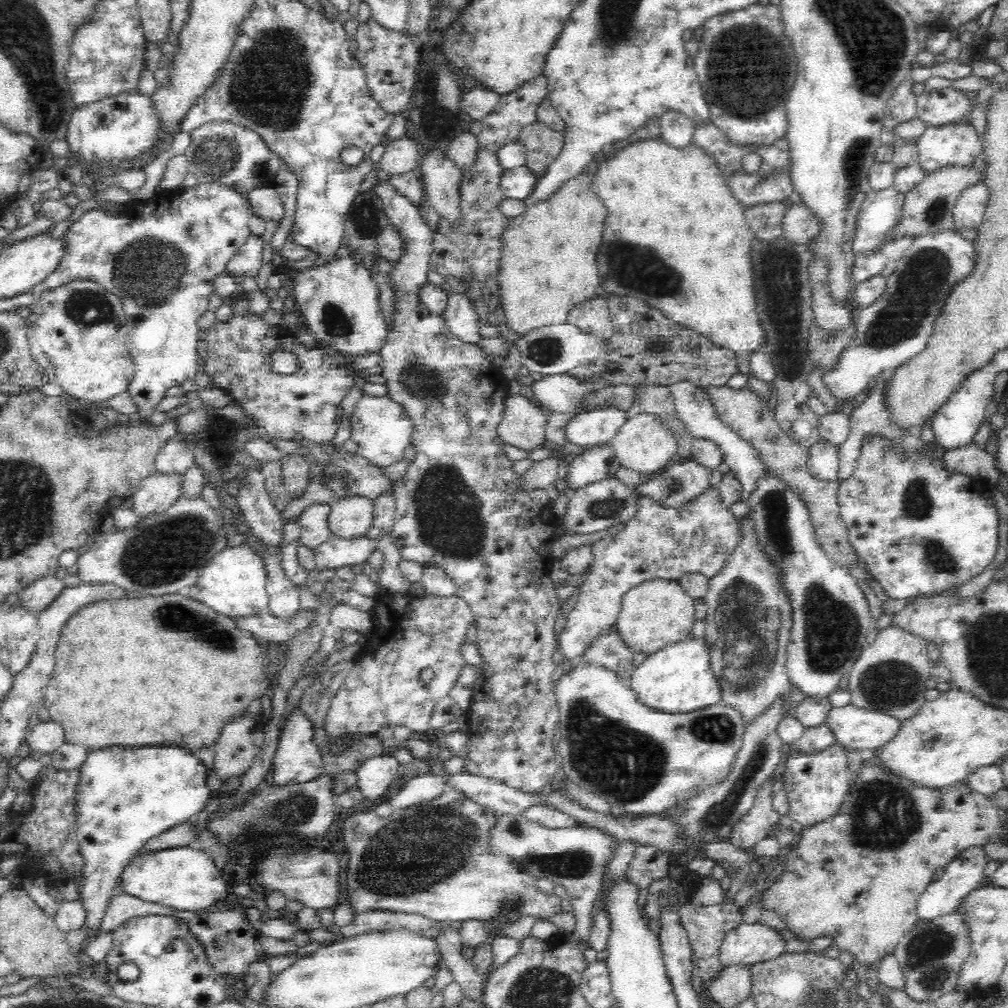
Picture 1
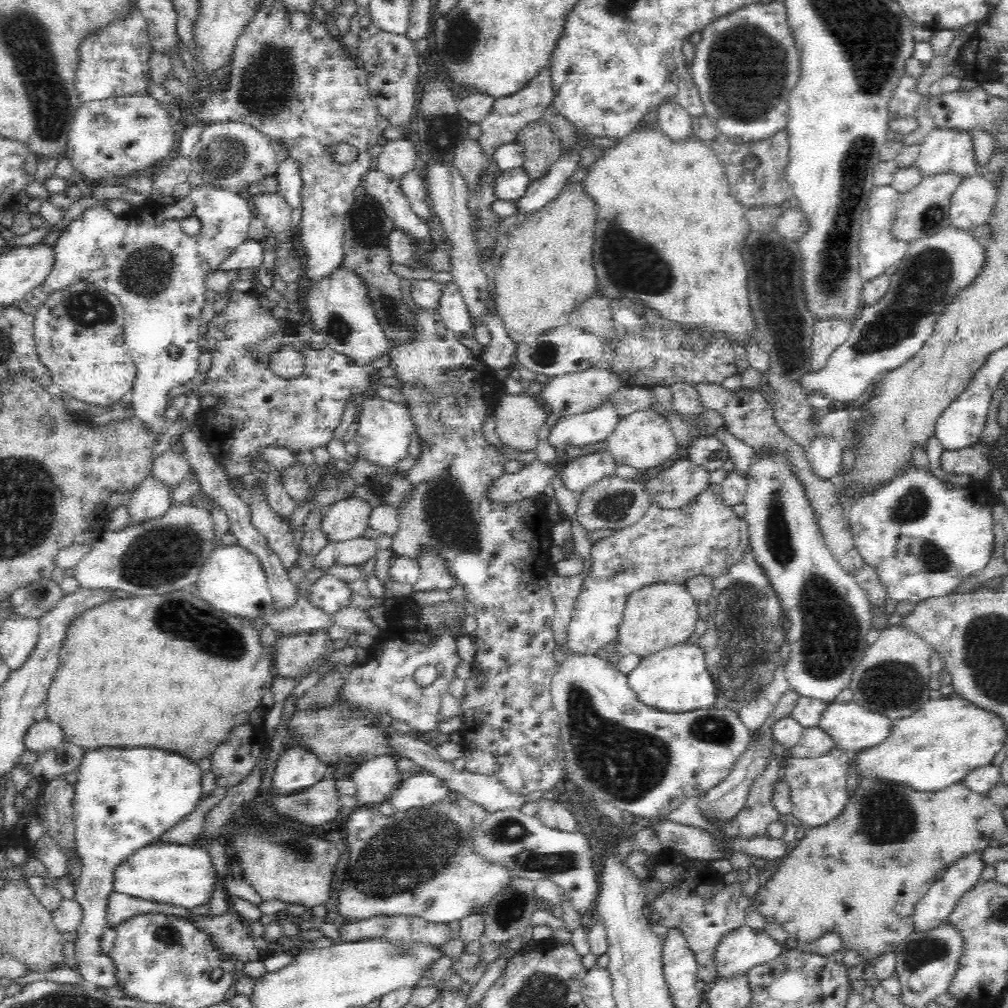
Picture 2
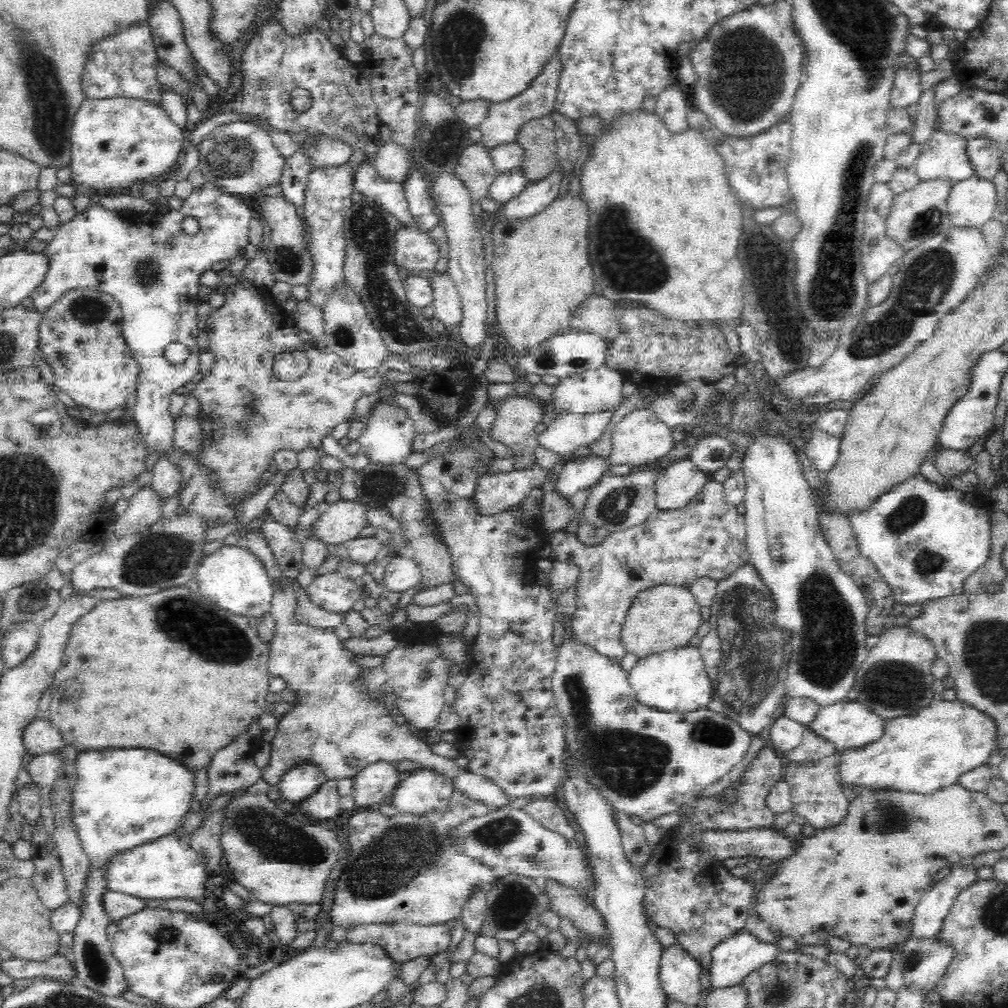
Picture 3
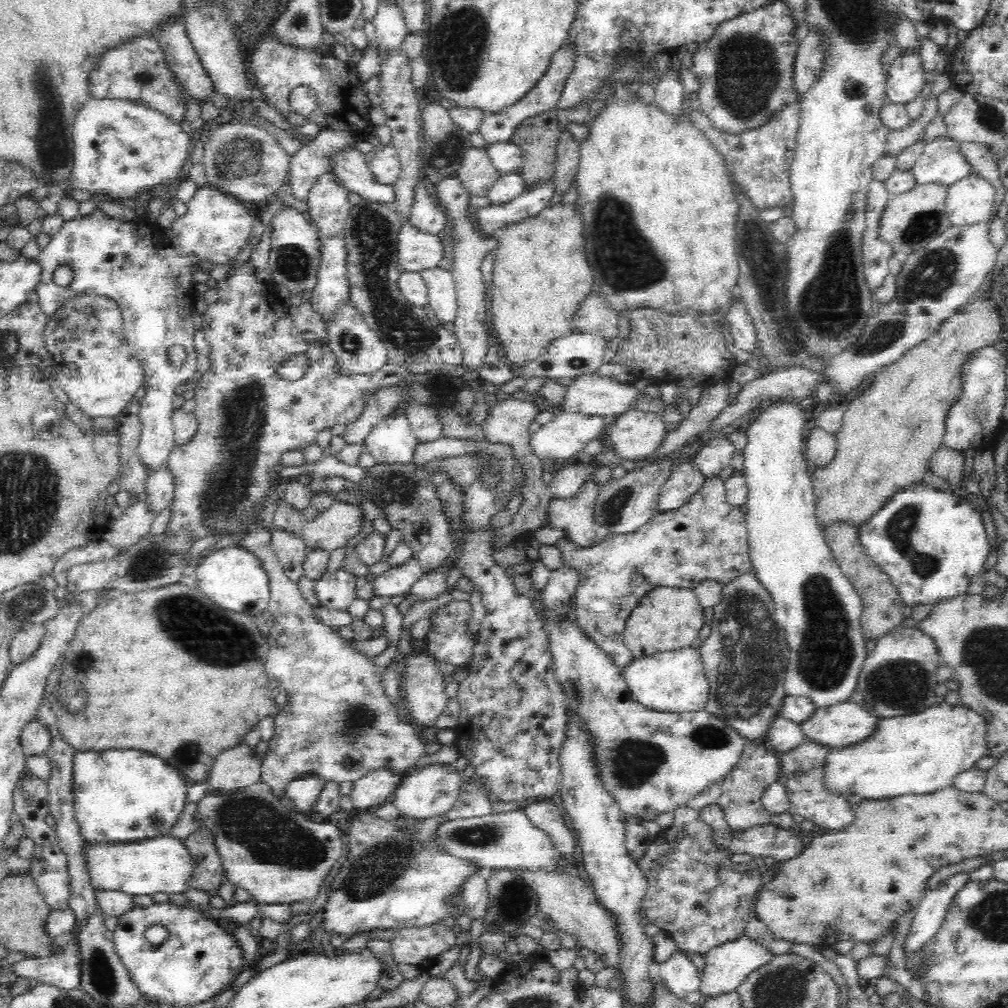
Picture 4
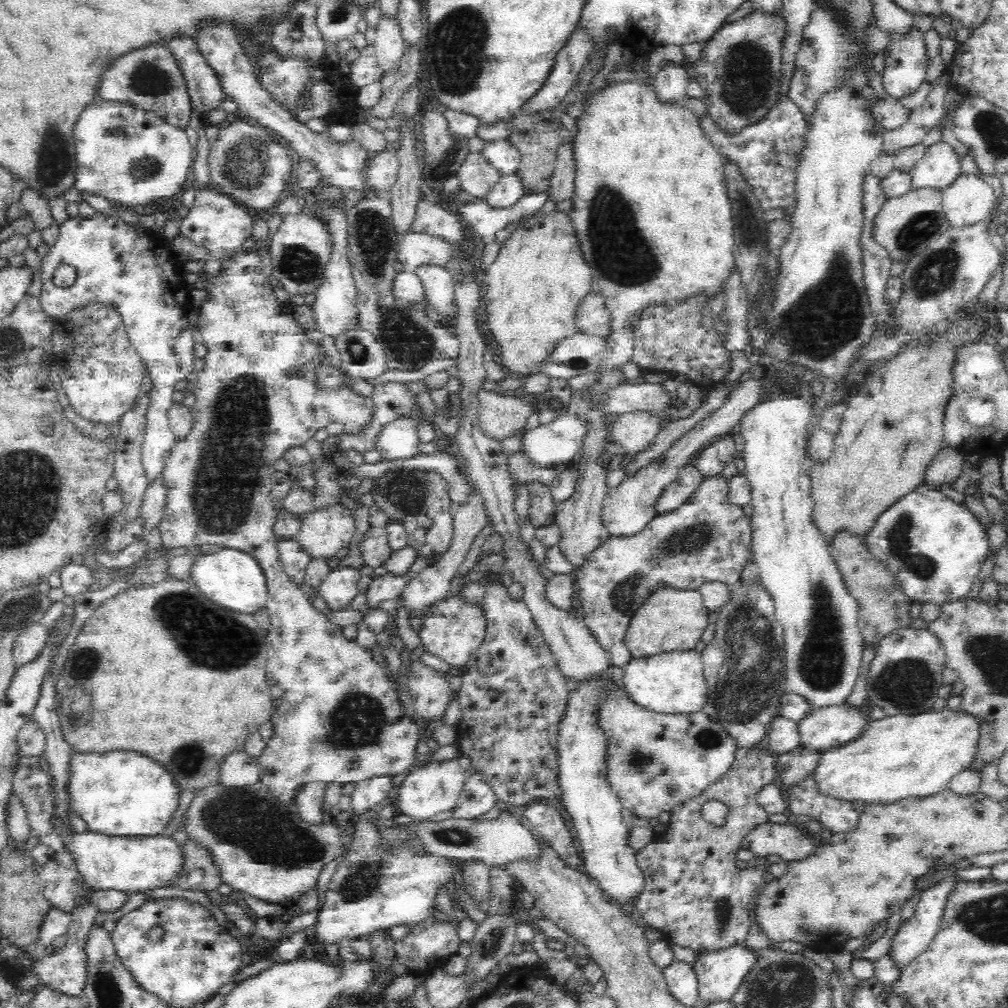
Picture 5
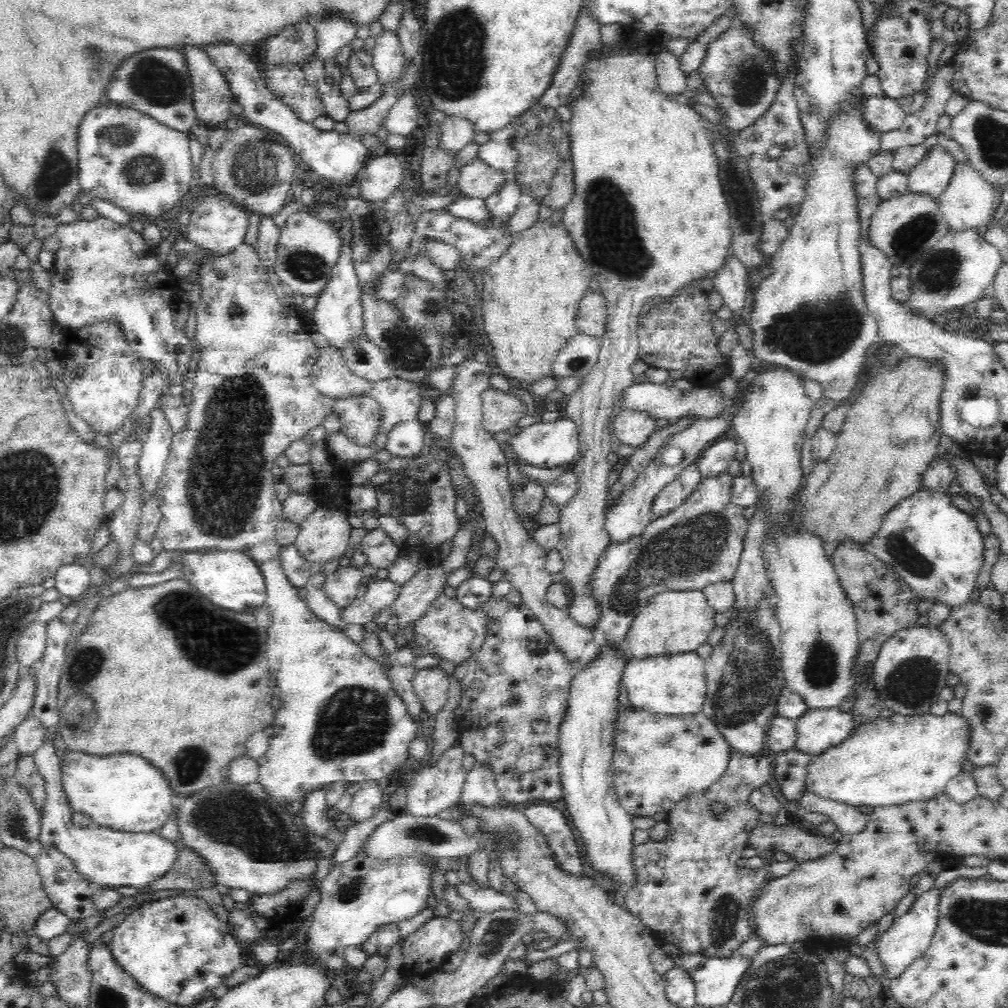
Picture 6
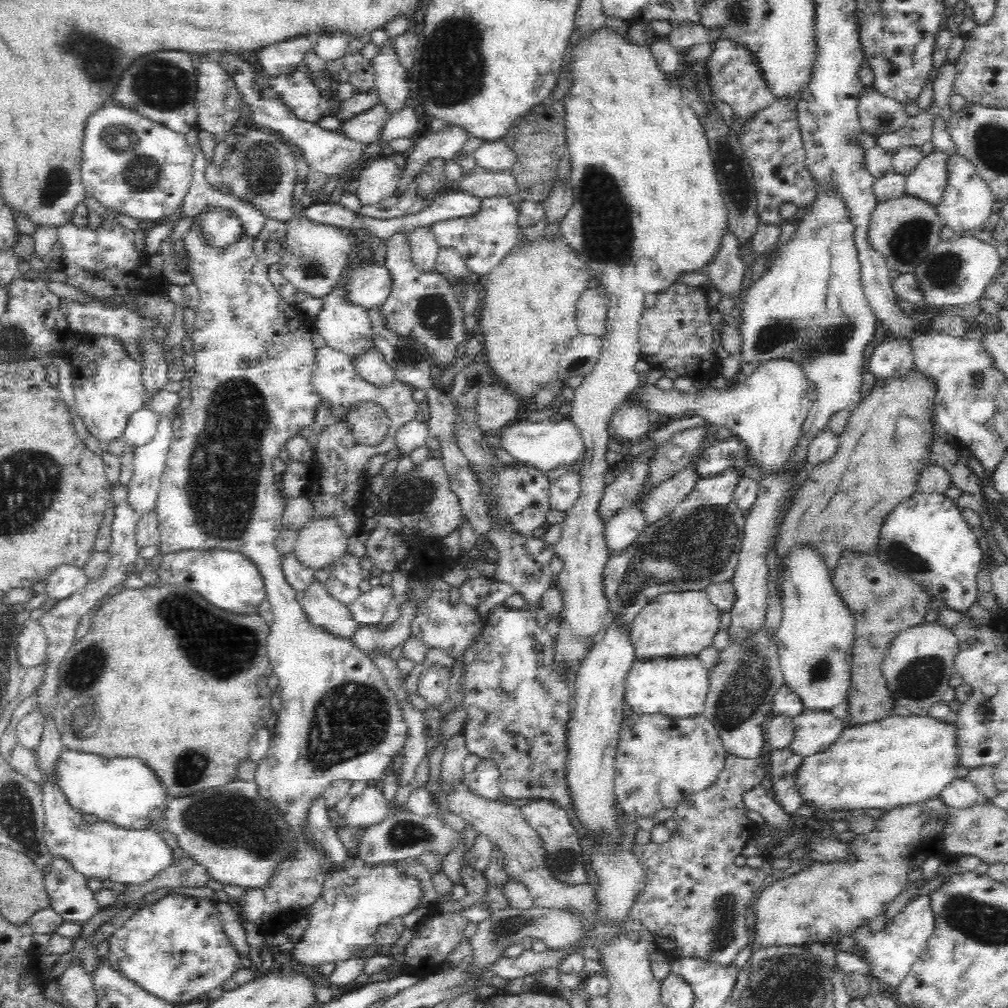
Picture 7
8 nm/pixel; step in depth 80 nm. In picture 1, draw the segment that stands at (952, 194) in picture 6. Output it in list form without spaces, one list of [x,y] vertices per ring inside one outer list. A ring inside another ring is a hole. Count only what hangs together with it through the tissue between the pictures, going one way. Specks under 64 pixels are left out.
[[[981,181],[973,188],[968,188],[953,208],[952,219],[955,221],[955,227],[978,229],[980,224],[983,224],[987,205],[988,191],[984,187],[984,182]]]

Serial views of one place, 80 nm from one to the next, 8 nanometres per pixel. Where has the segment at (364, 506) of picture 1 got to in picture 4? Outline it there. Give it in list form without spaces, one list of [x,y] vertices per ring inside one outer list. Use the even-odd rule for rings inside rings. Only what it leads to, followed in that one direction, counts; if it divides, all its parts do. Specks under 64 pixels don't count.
[[[335,501],[329,508],[305,522],[299,535],[307,547],[320,547],[332,552],[348,544],[362,524],[363,511],[354,504]]]

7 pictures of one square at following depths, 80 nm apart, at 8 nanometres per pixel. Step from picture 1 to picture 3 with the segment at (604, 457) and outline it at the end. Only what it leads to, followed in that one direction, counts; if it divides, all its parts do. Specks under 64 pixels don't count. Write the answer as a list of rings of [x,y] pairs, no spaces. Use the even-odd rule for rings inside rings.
[[[590,454],[586,457],[563,460],[557,468],[554,491],[559,499],[574,496],[584,488],[596,484],[604,472],[612,470],[608,457]]]

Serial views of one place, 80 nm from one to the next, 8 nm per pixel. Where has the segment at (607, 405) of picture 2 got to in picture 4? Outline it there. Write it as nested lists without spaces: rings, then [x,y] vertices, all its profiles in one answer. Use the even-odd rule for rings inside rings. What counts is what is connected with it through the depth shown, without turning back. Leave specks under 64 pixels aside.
[[[562,410],[555,411],[555,416],[550,422],[541,426],[530,436],[530,445],[535,454],[542,460],[550,459],[557,462],[572,461],[580,453],[585,444],[592,440],[601,439],[607,418],[598,415],[584,415]]]

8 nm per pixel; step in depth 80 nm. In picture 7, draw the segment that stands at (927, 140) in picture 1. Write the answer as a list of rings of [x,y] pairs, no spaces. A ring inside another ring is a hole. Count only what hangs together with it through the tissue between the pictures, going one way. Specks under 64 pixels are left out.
[[[937,149],[923,160],[906,177],[905,193],[926,200],[930,205],[940,204],[947,188],[949,156]]]

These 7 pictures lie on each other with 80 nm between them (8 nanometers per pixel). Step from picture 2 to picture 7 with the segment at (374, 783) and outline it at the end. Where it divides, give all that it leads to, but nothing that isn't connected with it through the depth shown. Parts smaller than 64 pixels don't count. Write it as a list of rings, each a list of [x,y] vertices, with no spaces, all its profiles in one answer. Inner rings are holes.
[[[379,785],[368,786],[353,798],[344,818],[351,828],[368,828],[389,816],[393,811],[392,805],[386,803]]]

